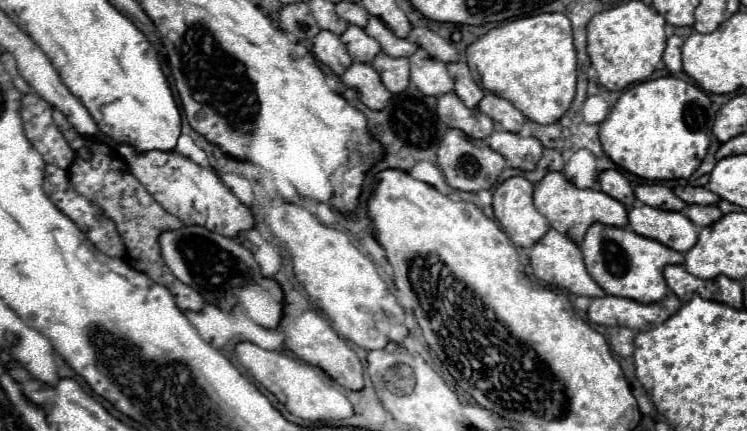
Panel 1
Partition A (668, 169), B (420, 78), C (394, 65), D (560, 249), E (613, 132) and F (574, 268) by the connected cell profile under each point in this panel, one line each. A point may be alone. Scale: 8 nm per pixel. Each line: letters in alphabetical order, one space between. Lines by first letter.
A E
B
C
D F

